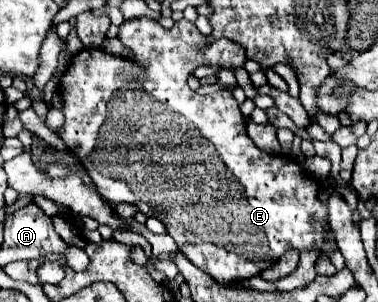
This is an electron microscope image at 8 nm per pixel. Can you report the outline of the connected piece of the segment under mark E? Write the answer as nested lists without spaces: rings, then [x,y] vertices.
[[[139,17],[139,19],[131,19],[131,21],[125,21],[121,27],[119,27],[119,41],[123,45],[131,45],[131,61],[127,61],[125,57],[117,57],[117,55],[109,55],[109,53],[103,53],[101,49],[83,49],[81,53],[77,53],[71,63],[69,63],[69,69],[65,71],[65,75],[61,77],[61,97],[65,101],[65,109],[63,109],[63,115],[65,115],[65,127],[61,129],[59,137],[67,143],[67,147],[71,147],[81,163],[85,165],[89,177],[93,179],[99,195],[111,203],[133,203],[139,207],[141,213],[145,213],[147,217],[155,217],[159,221],[165,223],[167,227],[167,233],[175,239],[177,247],[185,253],[185,257],[199,269],[203,269],[207,275],[215,277],[215,281],[219,281],[221,285],[233,285],[233,283],[241,283],[241,281],[247,281],[251,279],[253,275],[259,275],[261,271],[265,271],[267,267],[275,265],[279,261],[279,257],[285,255],[285,251],[289,249],[295,249],[299,253],[305,253],[305,251],[317,251],[319,257],[327,257],[331,255],[333,251],[337,251],[337,245],[335,245],[335,235],[331,233],[331,227],[325,227],[323,225],[323,219],[327,219],[327,207],[321,203],[319,199],[319,181],[315,177],[311,177],[307,171],[303,171],[303,167],[297,163],[297,161],[291,161],[287,159],[287,155],[273,155],[273,153],[265,153],[261,151],[259,147],[253,145],[253,141],[247,137],[247,131],[245,131],[245,123],[243,123],[243,115],[239,111],[239,105],[237,101],[233,99],[231,91],[227,89],[221,89],[221,91],[215,91],[215,93],[209,93],[209,95],[199,95],[197,91],[189,89],[187,85],[187,79],[189,75],[199,67],[199,65],[207,65],[207,67],[219,67],[219,69],[229,69],[229,71],[235,71],[239,67],[245,67],[245,61],[247,61],[247,55],[243,53],[243,47],[241,45],[235,45],[235,41],[227,41],[225,37],[221,39],[215,39],[215,41],[209,41],[209,37],[201,35],[197,31],[197,27],[185,19],[177,21],[173,25],[173,29],[163,29],[157,21],[151,21],[147,17]]]

